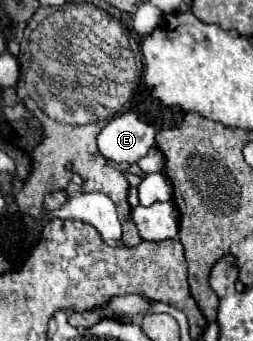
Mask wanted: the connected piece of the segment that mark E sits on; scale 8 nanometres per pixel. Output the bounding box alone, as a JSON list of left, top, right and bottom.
[98,112,154,162]

